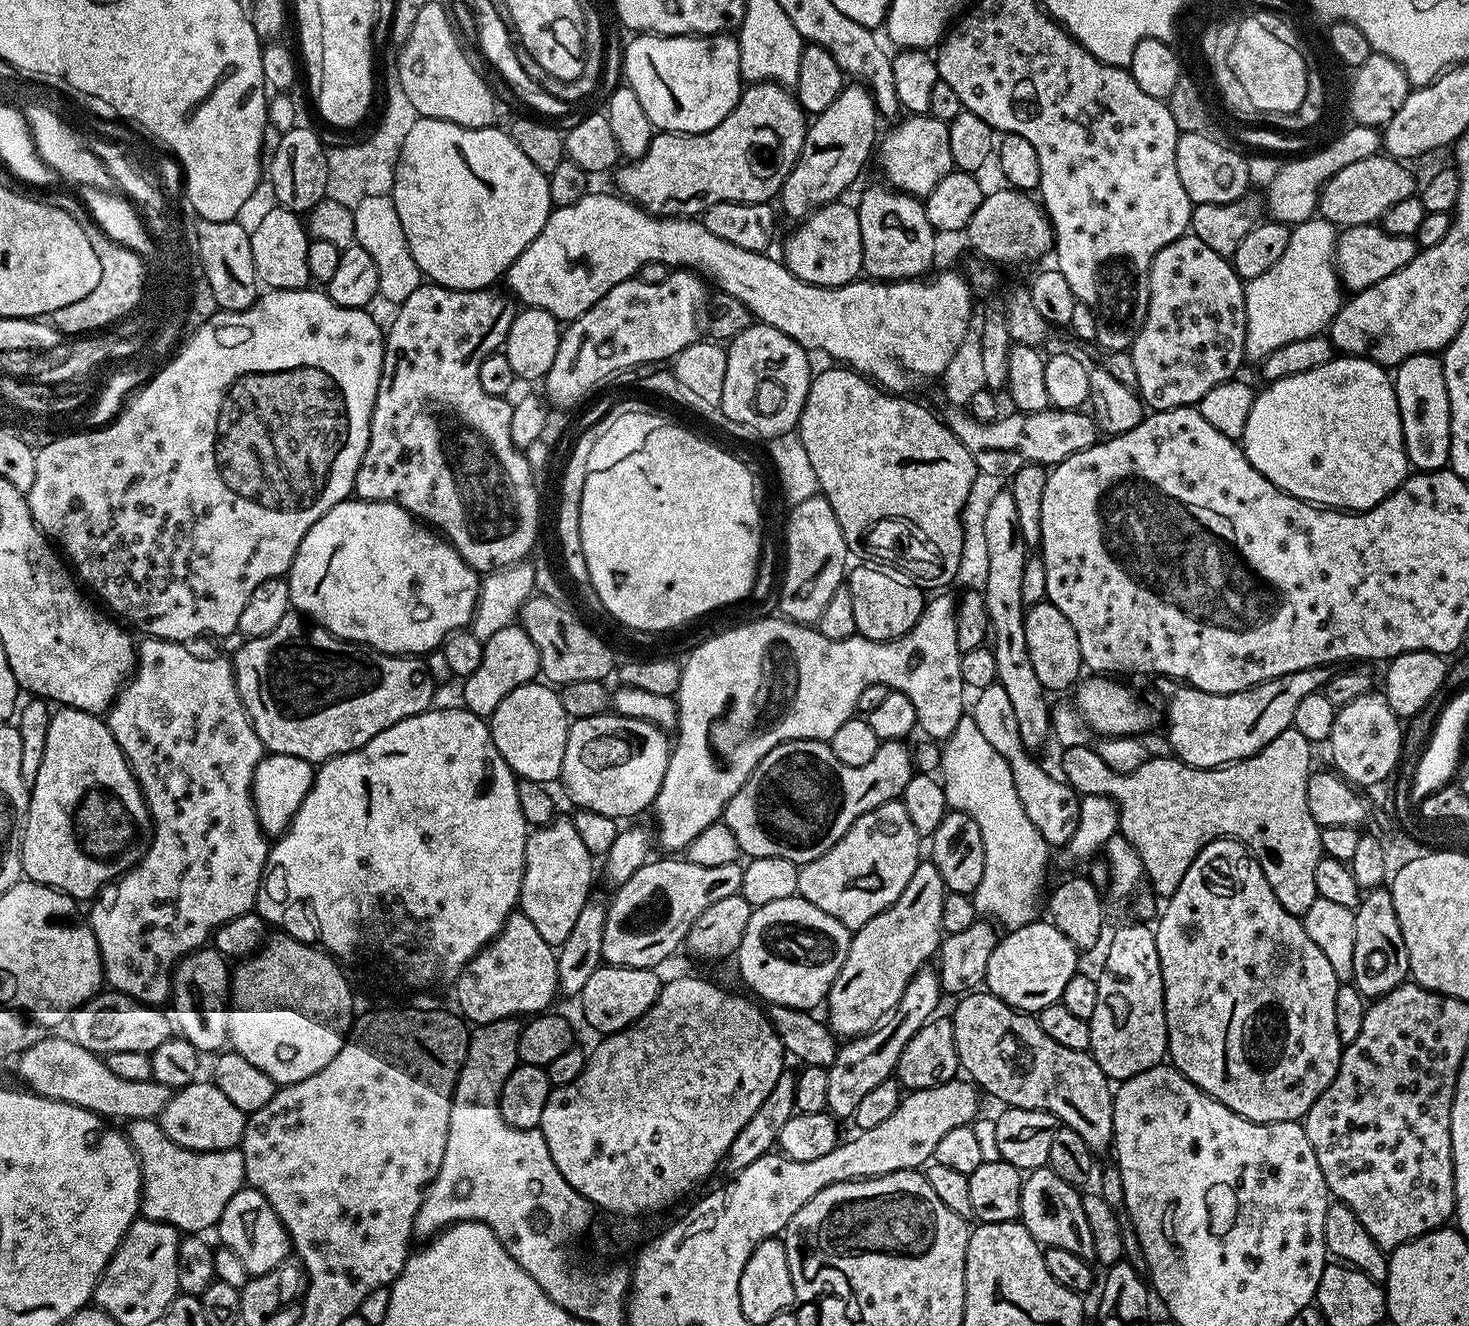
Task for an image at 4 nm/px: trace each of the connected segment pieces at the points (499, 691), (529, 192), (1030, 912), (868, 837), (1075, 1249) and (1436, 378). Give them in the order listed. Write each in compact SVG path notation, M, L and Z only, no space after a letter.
M519 623L506 626L506 630L498 630L494 638L484 641L482 663L474 674L463 677L463 707L476 716L491 718L494 710L498 710L498 702L510 694L510 690L518 690L518 686L531 684L541 675L540 659L534 642L530 642L530 634L520 627Z
M419 118L411 127L410 134L406 137L406 142L402 145L400 157L397 160L396 177L393 182L391 198L395 209L398 212L398 219L402 224L402 231L405 234L406 242L409 244L410 254L413 255L414 262L420 267L421 273L431 283L440 284L443 288L456 288L460 292L477 292L479 288L492 288L495 280L507 273L508 267L515 262L518 254L538 238L538 234L546 226L548 215L553 210L552 199L550 198L550 186L545 172L538 170L518 146L514 146L511 135L504 132L497 126L486 128L463 128L454 122L445 120L430 120Z
M971 714L958 720L954 734L943 743L940 768L944 771L942 783L949 809L970 814L974 822L978 822L978 830L982 830L982 846L984 847L984 865L982 866L982 882L972 891L972 901L977 913L989 921L995 922L1004 932L1013 932L1022 926L1031 924L1037 919L1036 907L1041 907L1040 891L1044 888L1044 875L1048 872L1048 852L1050 845L1042 834L1038 834L1038 826L1030 822L1026 810L1022 810L1022 798L1018 798L1018 790L1014 786L1014 774L1010 774L1009 763L1002 758L998 750L981 734Z
M891 800L858 818L842 834L842 838L818 858L803 865L798 874L798 895L806 902L818 906L818 910L826 910L830 918L838 918L849 930L861 928L870 918L874 918L882 910L886 910L906 890L906 882L914 874L914 870L922 862L920 856L922 838L914 830L914 822L910 822L910 814L906 814L906 806L900 800Z
M1051 1168L1031 1169L1024 1176L1019 1219L1024 1228L1036 1239L1037 1244L1049 1248L1070 1250L1078 1258L1091 1261L1094 1257L1094 1238L1090 1238L1090 1222L1086 1222L1081 1193L1072 1185L1062 1182Z
M1430 352L1406 358L1395 369L1394 383L1409 465L1421 472L1437 472L1448 464L1450 454L1450 398L1446 394L1444 361Z

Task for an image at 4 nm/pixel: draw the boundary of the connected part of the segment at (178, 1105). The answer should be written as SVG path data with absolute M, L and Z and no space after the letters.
M201 1078L185 1088L175 1089L166 1102L166 1110L158 1118L160 1129L175 1144L189 1148L195 1152L217 1152L227 1148L235 1148L243 1141L246 1113L238 1110L218 1086Z

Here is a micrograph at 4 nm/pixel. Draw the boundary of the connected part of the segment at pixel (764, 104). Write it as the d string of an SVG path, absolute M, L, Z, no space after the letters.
M748 84L740 100L714 126L705 132L661 132L653 135L650 146L637 160L617 167L614 172L619 195L639 204L652 216L696 218L718 202L766 204L775 201L784 180L794 170L808 133L809 121L795 95L783 84Z

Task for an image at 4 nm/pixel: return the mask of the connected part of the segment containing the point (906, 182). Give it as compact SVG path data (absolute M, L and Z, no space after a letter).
M908 114L903 118L905 120L894 125L885 136L883 133L878 144L883 179L897 192L926 198L930 190L934 190L934 186L938 186L938 182L942 182L942 178L946 178L946 174L954 168L950 154L949 121L927 114Z

